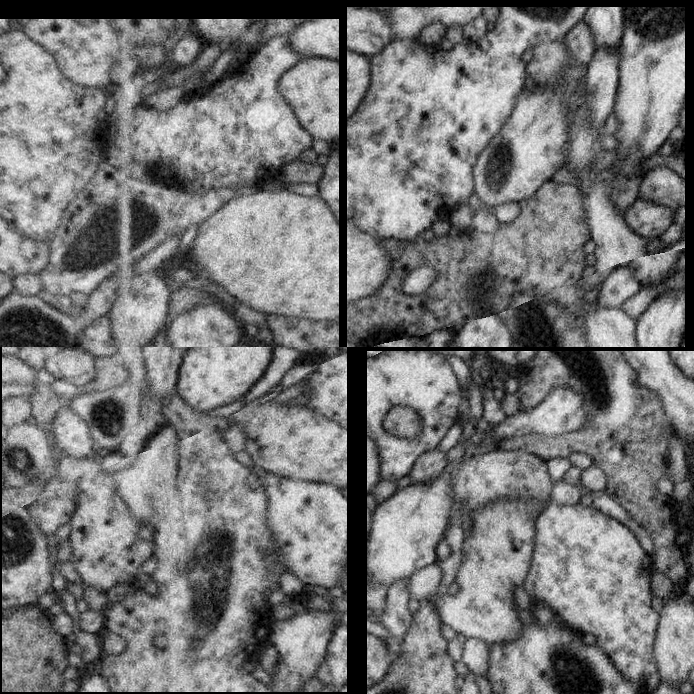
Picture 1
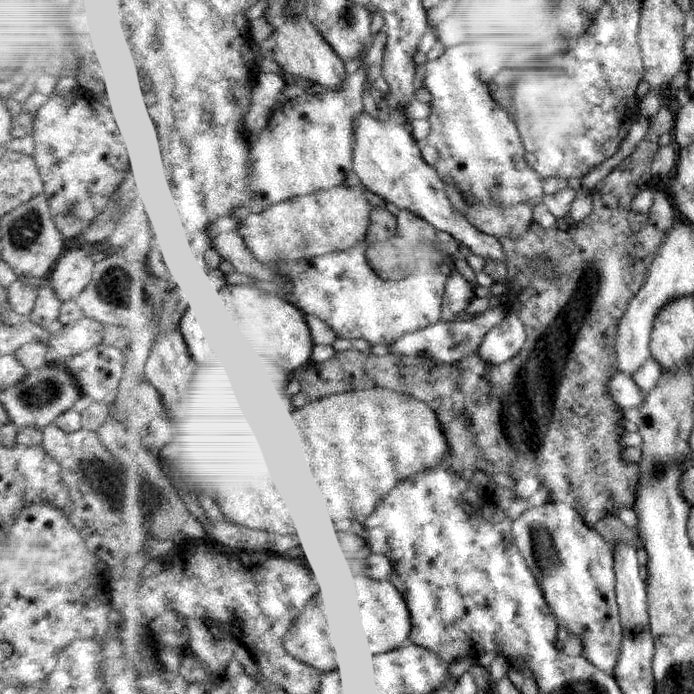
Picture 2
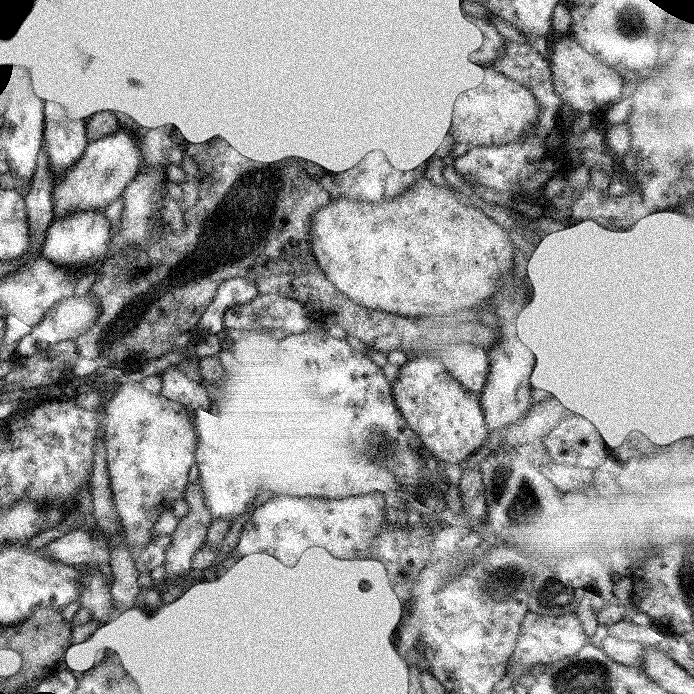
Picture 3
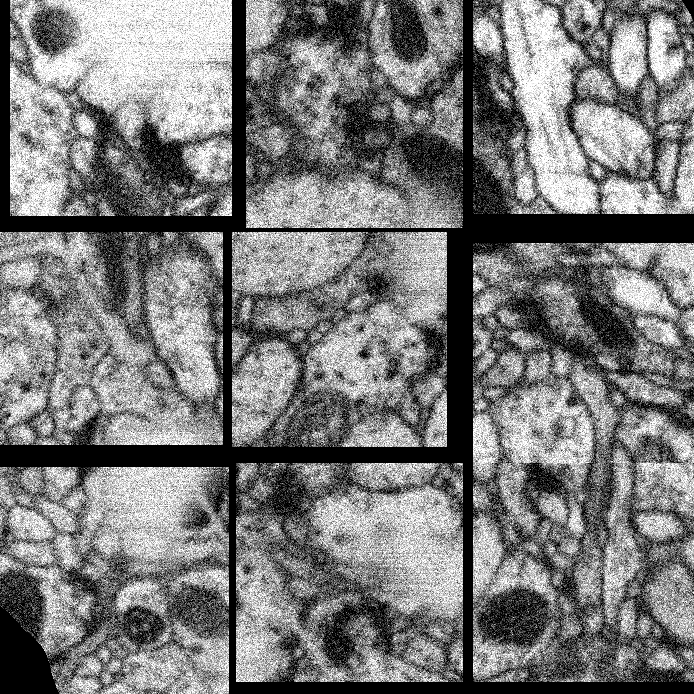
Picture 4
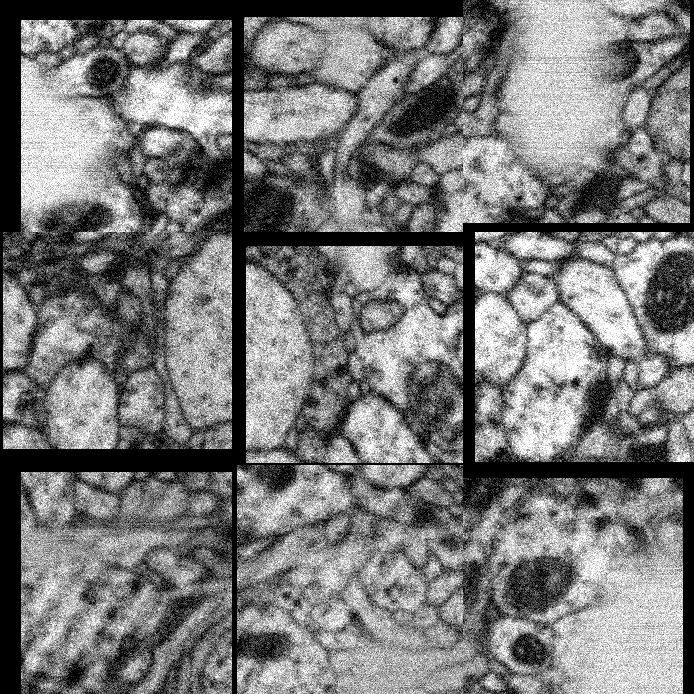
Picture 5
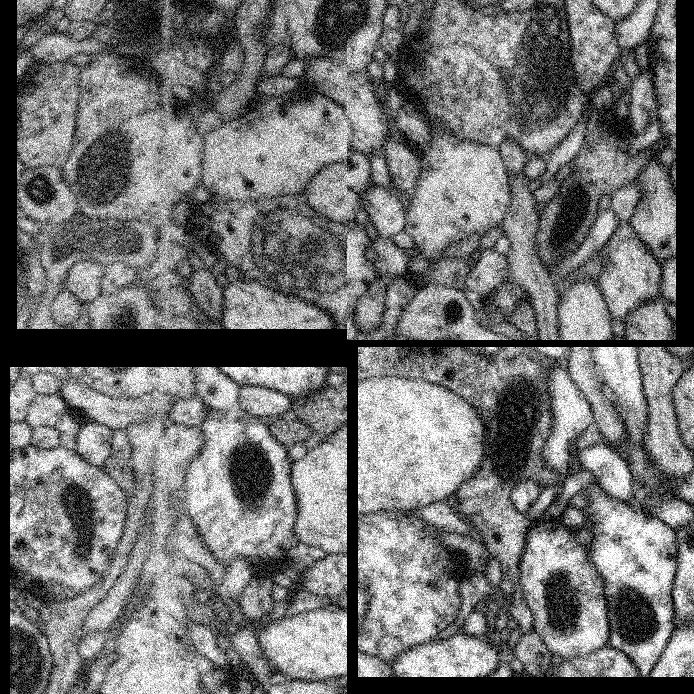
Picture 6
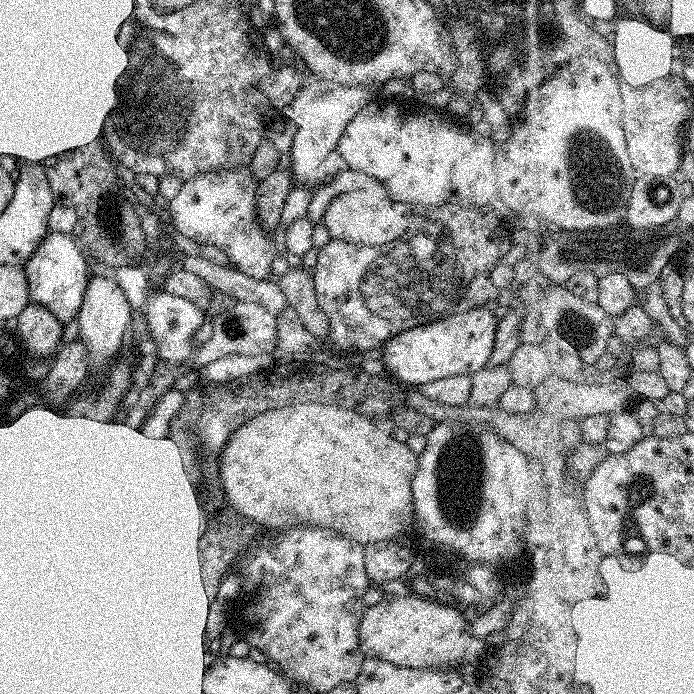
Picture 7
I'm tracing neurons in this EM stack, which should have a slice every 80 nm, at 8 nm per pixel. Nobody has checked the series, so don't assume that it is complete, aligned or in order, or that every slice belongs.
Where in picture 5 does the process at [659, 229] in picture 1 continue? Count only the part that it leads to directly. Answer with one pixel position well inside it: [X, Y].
[143, 48]

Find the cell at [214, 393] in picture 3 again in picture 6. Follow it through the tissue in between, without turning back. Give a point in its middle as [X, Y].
[388, 210]

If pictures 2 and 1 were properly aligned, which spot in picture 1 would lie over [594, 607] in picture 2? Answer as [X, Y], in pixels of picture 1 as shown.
[559, 97]

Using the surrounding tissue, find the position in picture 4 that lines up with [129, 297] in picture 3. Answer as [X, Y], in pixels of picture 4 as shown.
[580, 281]

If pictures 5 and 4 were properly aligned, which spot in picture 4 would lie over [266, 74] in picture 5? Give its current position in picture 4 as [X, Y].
[597, 142]

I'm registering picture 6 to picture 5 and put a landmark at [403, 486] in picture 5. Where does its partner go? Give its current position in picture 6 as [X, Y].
[218, 304]

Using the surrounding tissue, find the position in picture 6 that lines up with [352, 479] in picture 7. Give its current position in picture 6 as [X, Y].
[362, 454]

